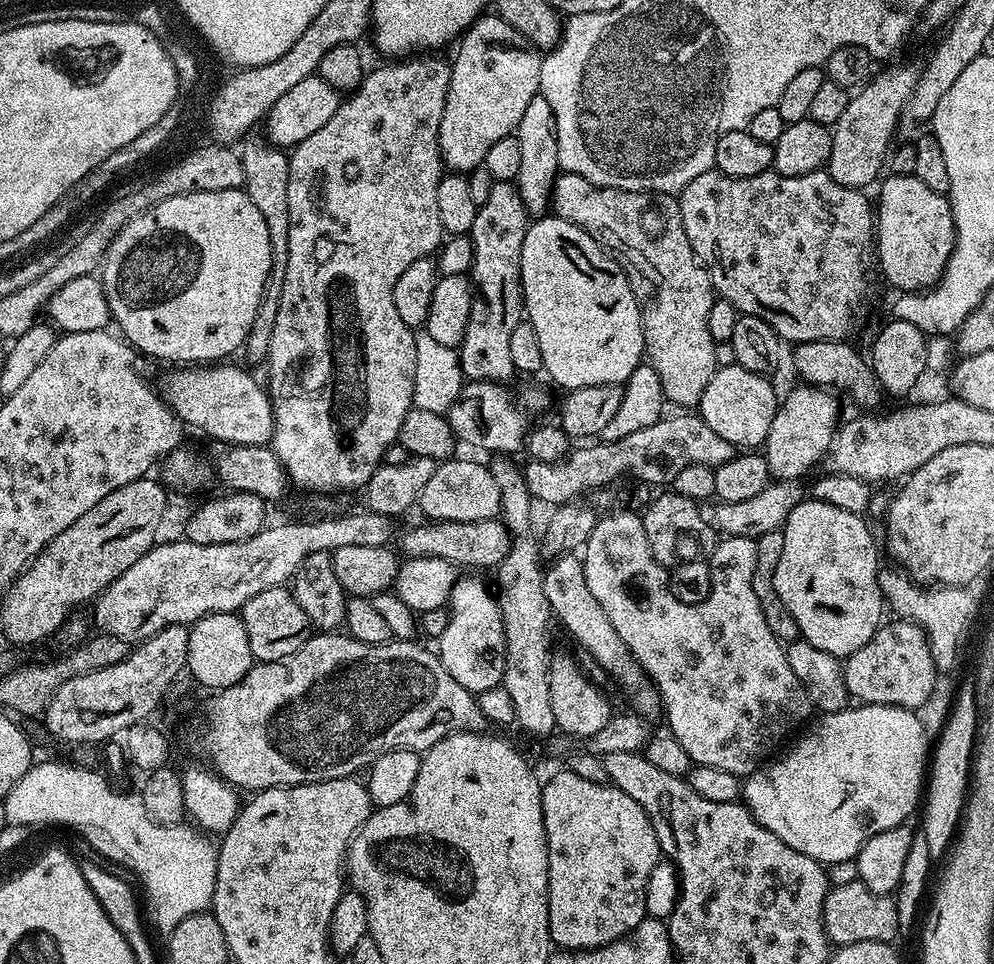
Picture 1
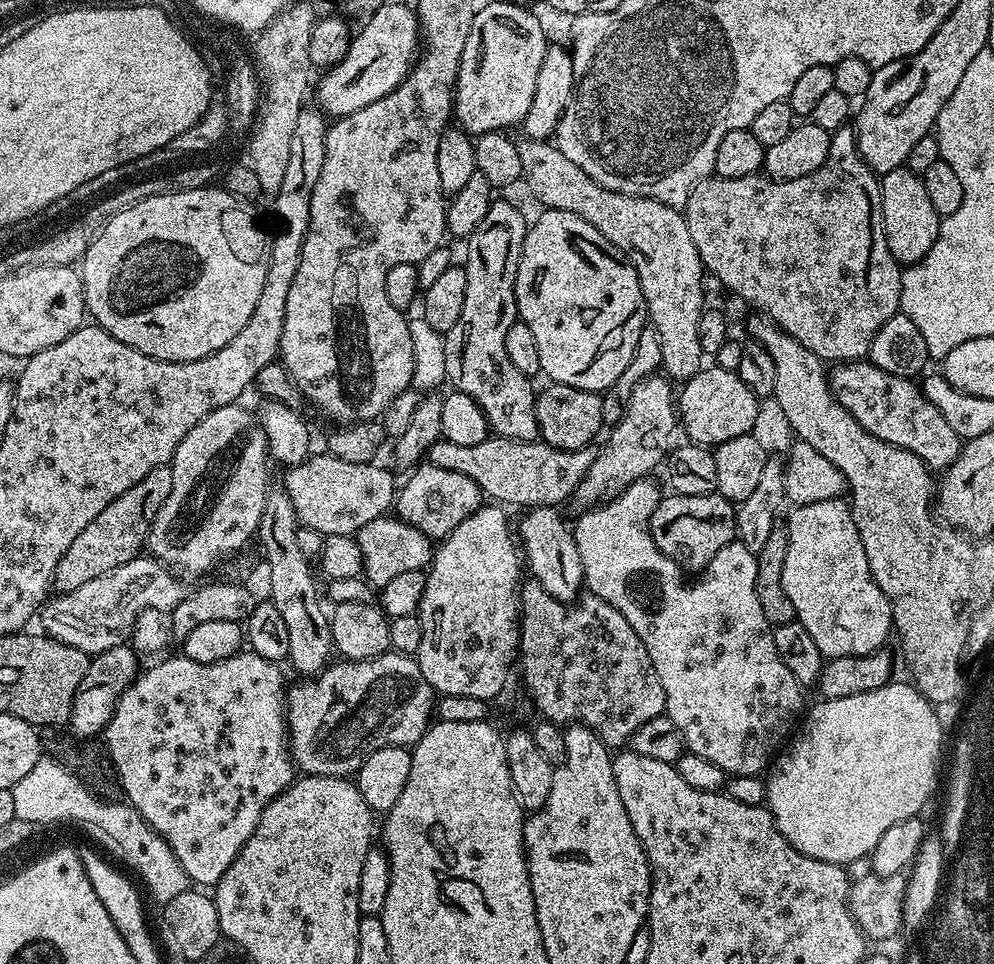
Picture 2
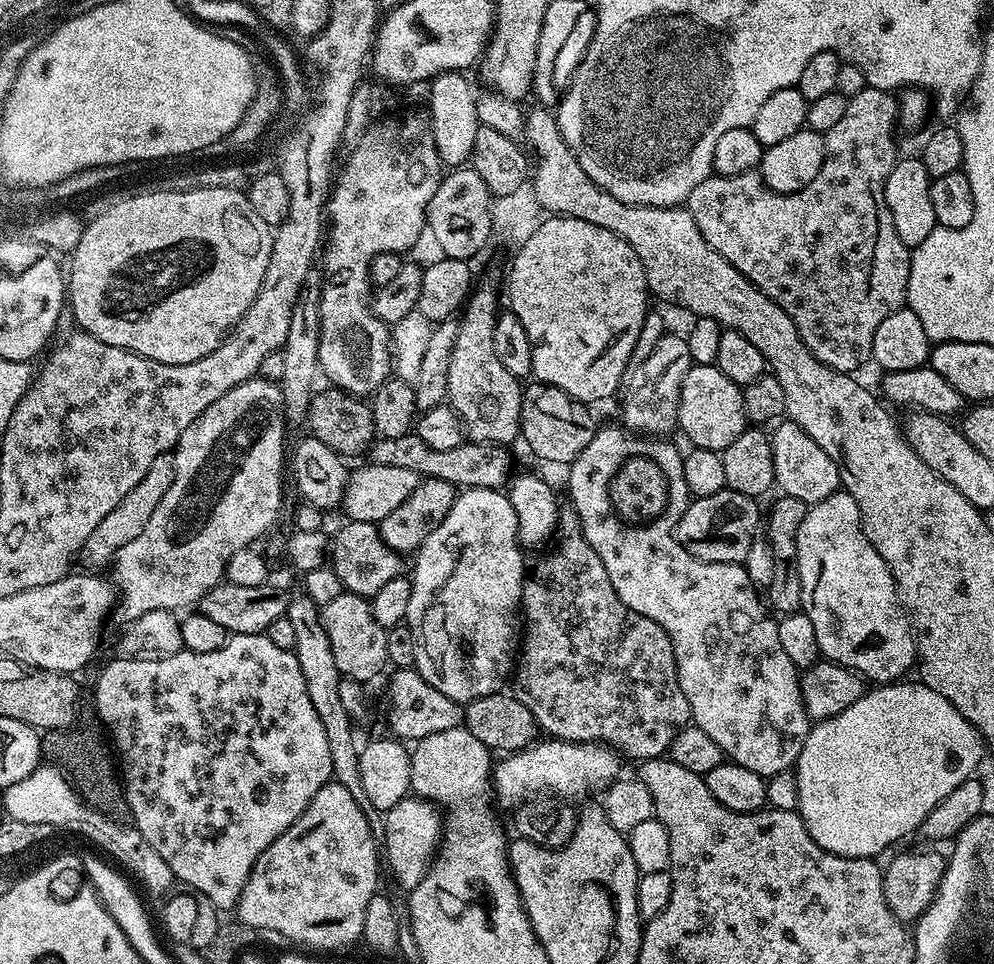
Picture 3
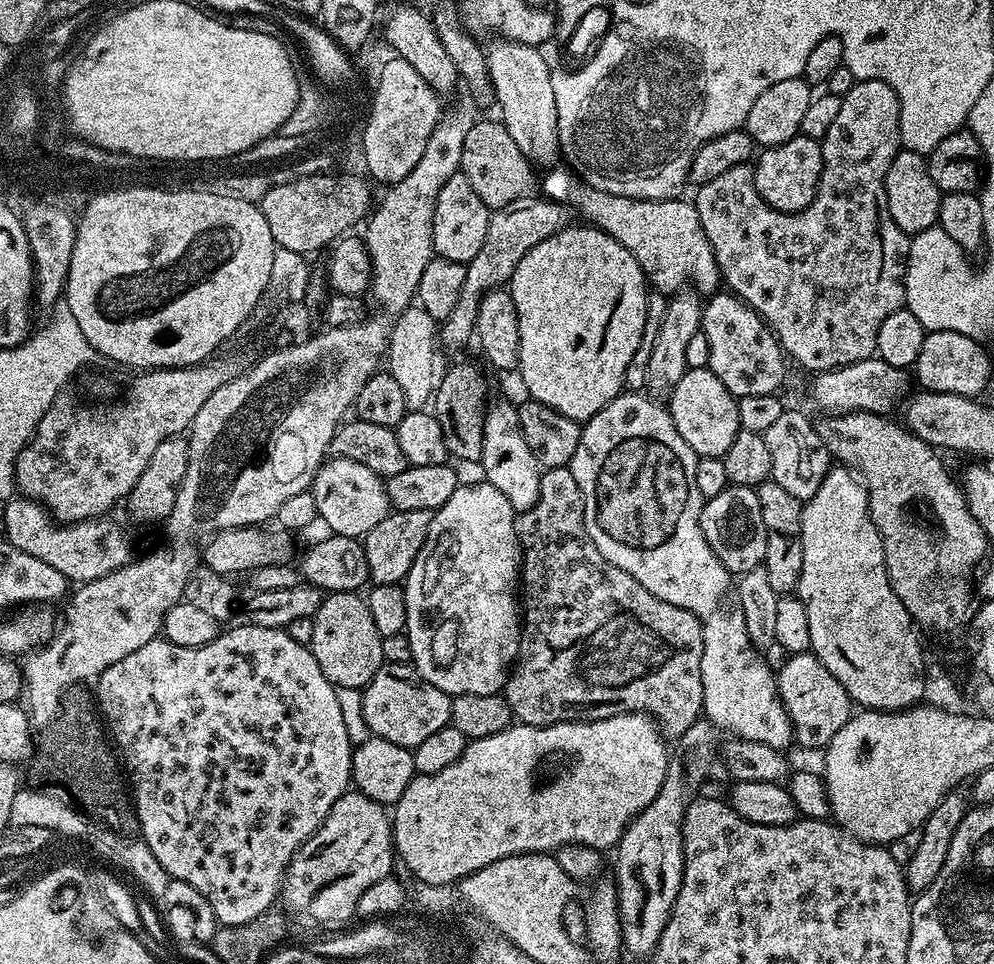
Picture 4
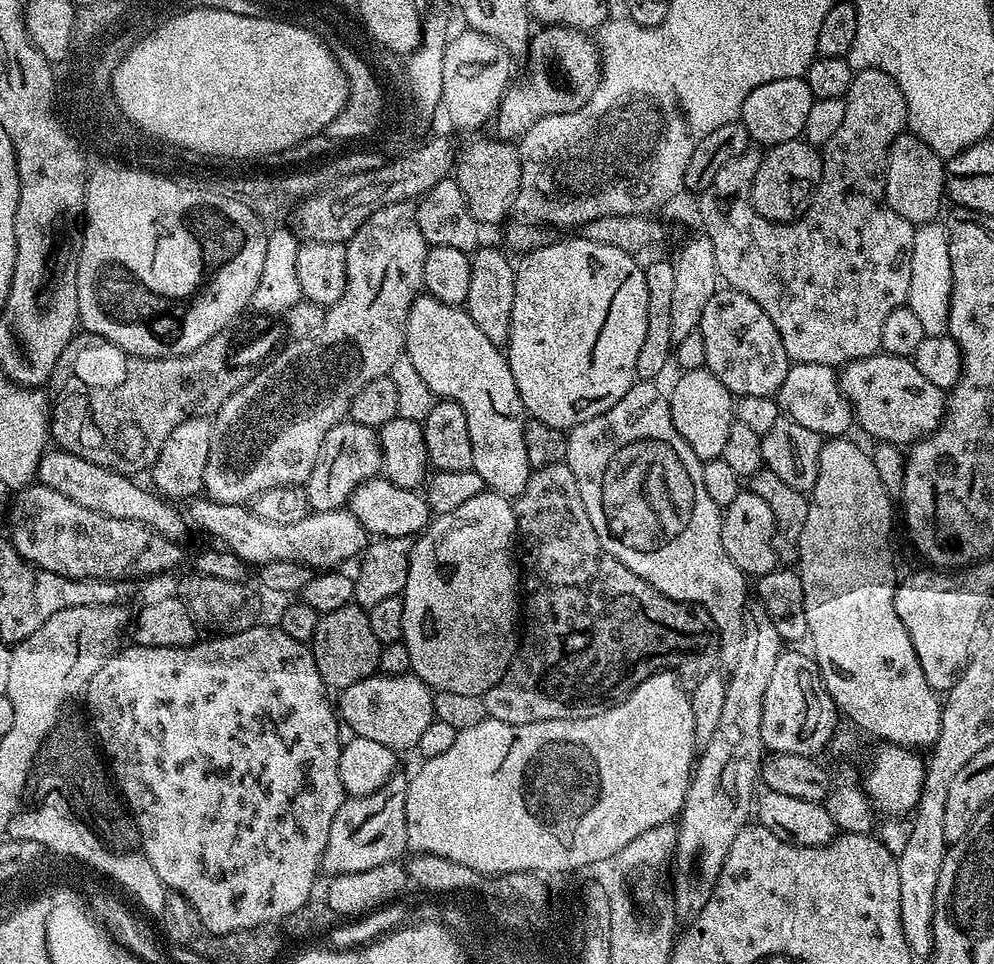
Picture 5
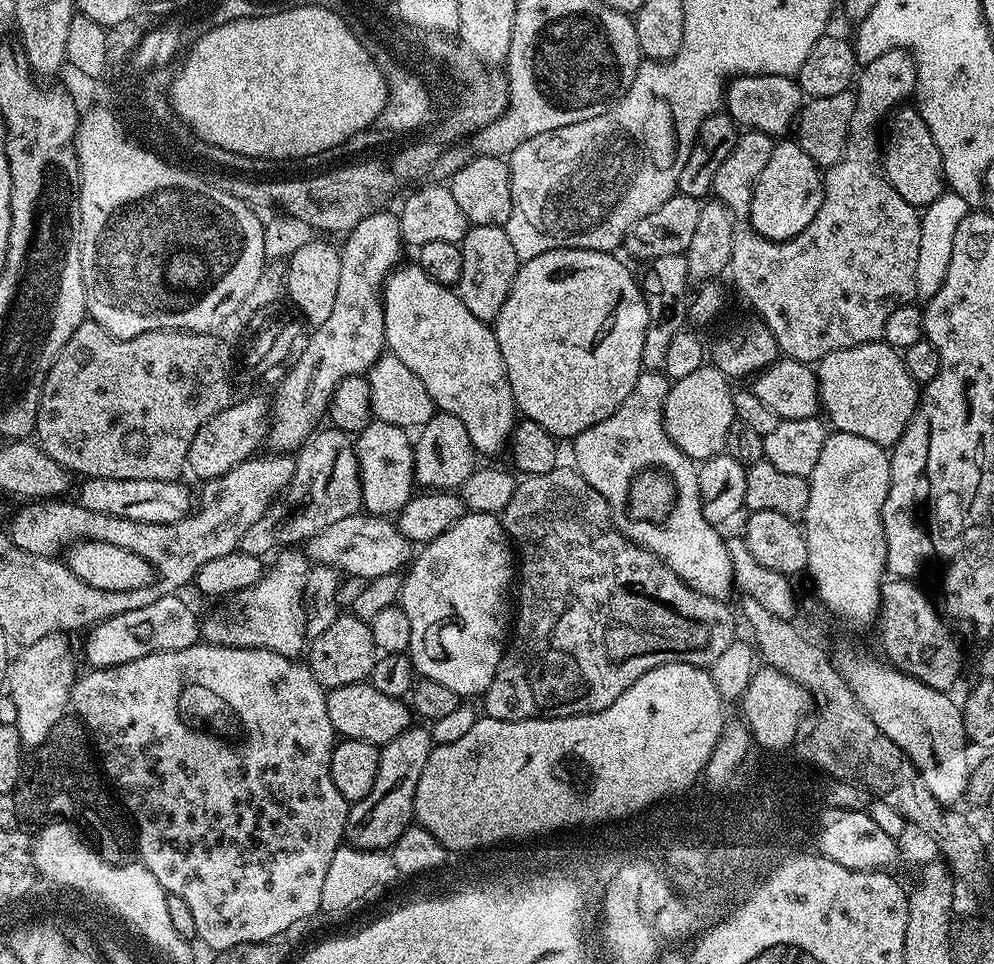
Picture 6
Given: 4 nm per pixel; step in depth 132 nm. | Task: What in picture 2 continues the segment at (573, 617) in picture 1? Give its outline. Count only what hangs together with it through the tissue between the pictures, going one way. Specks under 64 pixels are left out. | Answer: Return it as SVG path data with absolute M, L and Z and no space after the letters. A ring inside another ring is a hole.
M555 507L530 508L523 513L524 521L518 528L518 540L522 545L522 556L531 579L537 580L548 594L565 602L572 602L581 595L585 587L582 570L582 554L578 554L576 533L559 516Z

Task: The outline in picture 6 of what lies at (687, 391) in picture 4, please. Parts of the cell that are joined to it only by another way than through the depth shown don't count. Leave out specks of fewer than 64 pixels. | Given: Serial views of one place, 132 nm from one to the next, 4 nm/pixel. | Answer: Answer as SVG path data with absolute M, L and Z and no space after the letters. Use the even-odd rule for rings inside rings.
M713 366L694 370L694 374L675 381L669 387L664 403L664 425L674 446L678 446L678 450L693 462L703 462L724 452L726 433L736 420L733 391L729 378Z

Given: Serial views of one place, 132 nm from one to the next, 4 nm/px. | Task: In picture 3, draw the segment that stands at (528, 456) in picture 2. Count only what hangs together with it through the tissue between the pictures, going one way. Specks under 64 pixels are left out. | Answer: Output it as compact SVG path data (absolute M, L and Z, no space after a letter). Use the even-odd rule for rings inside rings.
M415 431L407 432L402 438L376 438L370 445L371 452L371 463L381 464L382 466L403 466L405 470L414 470L414 474L418 474L421 478L450 482L460 490L466 488L494 488L500 490L509 483L514 472L512 470L512 456L508 453L511 451L507 447L498 444L465 442L454 446L454 450L430 450L430 446L426 446L426 442L422 442L422 438L418 438Z

